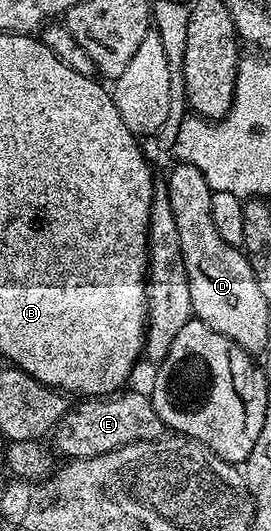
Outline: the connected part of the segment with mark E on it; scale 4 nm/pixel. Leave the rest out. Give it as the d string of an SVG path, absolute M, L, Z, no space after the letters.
M118 391L108 397L78 400L78 405L66 408L63 419L53 428L51 449L54 454L62 453L65 459L87 459L127 447L140 441L157 441L166 432L165 424L159 419L152 400L141 393Z

